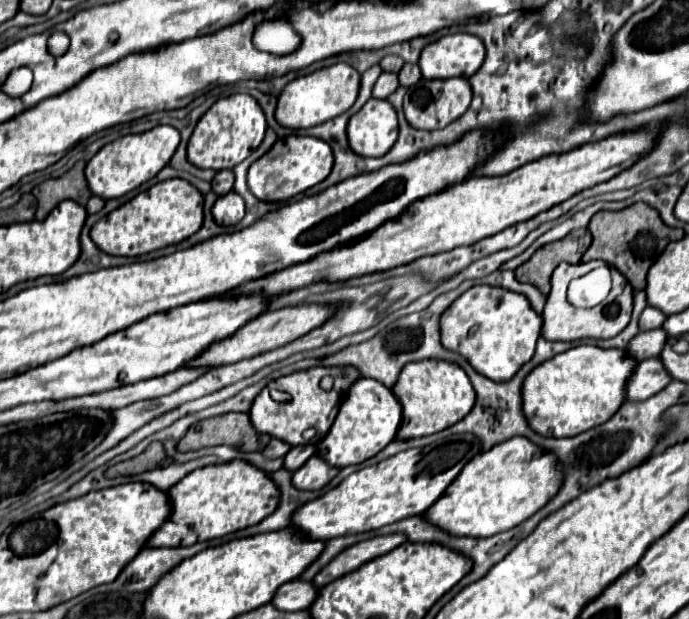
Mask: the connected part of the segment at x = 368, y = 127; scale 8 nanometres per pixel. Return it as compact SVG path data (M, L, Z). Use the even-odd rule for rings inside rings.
M370 98L346 126L346 136L352 152L358 156L380 158L398 138L398 118L388 100Z

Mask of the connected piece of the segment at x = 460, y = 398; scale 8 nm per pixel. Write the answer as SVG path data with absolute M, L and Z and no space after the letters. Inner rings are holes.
M420 360L410 362L402 368L396 384L392 386L394 396L402 406L402 422L396 432L396 438L420 438L436 434L456 422L460 422L474 406L476 392L458 364L442 360Z

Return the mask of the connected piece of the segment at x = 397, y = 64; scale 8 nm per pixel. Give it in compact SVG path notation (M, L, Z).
M384 56L384 60L380 60L380 66L384 72L400 72L404 60L400 60L400 56Z

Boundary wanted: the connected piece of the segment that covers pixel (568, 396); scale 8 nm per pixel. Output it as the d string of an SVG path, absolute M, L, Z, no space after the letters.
M580 344L576 348L570 348L562 354L556 354L554 358L542 362L536 366L522 382L522 414L528 420L528 426L536 430L540 436L550 436L550 438L566 438L566 436L576 436L580 432L586 432L604 420L608 420L624 402L624 388L626 380L632 374L632 368L636 362L632 356L626 354L626 350L604 350L598 346L590 344Z

